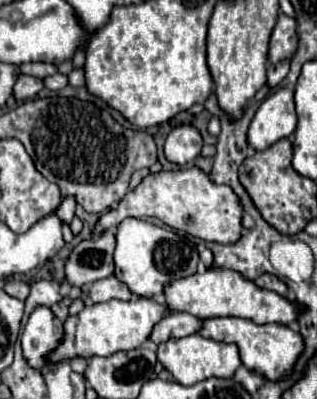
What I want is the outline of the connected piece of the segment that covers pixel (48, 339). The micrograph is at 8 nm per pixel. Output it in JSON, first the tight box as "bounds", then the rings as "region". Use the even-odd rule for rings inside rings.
{"bounds":[21,307,63,375],"region":[[[37,307],[23,329],[21,345],[23,357],[29,367],[41,371],[43,375],[49,371],[49,355],[63,343],[63,323],[51,313],[49,307]]]}

